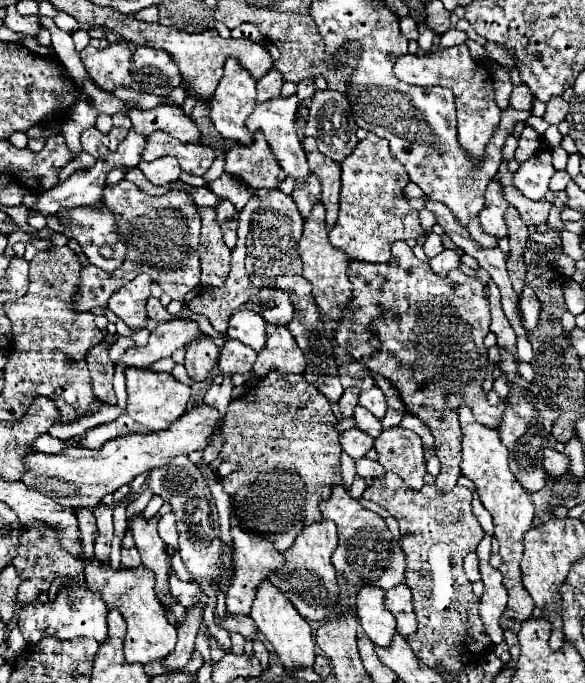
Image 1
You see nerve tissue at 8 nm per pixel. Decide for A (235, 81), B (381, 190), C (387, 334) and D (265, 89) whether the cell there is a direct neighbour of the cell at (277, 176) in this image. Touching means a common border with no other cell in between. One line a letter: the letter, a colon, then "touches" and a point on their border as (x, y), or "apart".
A: touches (244, 144)
B: apart
C: apart
D: apart

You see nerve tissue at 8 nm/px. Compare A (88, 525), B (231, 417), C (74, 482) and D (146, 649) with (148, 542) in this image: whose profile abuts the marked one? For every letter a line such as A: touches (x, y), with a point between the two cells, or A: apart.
A: apart
B: apart
C: apart
D: touches (154, 583)

